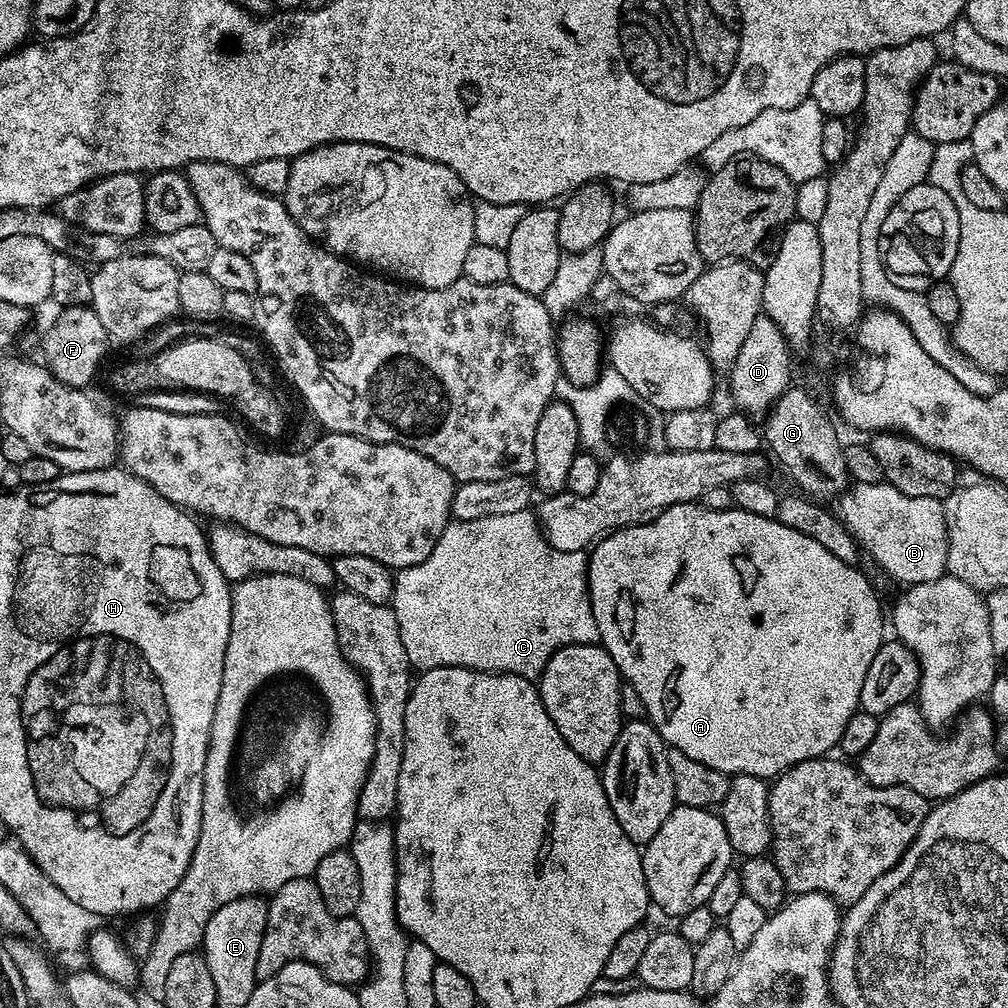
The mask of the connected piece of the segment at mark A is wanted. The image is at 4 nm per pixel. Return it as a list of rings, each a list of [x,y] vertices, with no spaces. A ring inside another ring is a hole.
[[[699,502],[691,504],[675,504],[669,508],[657,511],[656,515],[639,523],[617,528],[595,541],[594,547],[588,556],[588,597],[590,606],[594,610],[594,622],[598,622],[599,643],[614,658],[614,666],[618,666],[621,677],[634,690],[638,690],[638,698],[642,698],[647,719],[656,728],[656,732],[668,748],[677,748],[686,754],[686,758],[694,758],[694,762],[702,762],[719,772],[727,772],[729,777],[734,776],[759,776],[761,778],[775,778],[786,769],[804,760],[815,760],[829,755],[831,748],[835,749],[842,738],[842,730],[846,730],[846,722],[857,712],[862,694],[862,682],[866,682],[866,670],[870,670],[870,662],[874,662],[874,654],[878,654],[880,645],[885,643],[884,628],[886,632],[886,612],[880,609],[880,600],[872,589],[872,584],[859,572],[859,567],[842,562],[842,558],[834,558],[830,550],[825,550],[814,538],[806,538],[806,534],[798,534],[798,530],[790,530],[790,526],[782,526],[775,518],[760,517],[750,514],[735,506],[726,510],[706,510]]]

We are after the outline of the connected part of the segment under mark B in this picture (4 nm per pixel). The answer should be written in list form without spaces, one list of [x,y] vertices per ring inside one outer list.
[[[856,484],[838,498],[838,515],[855,537],[857,545],[876,559],[888,576],[893,576],[900,586],[934,582],[948,570],[948,535],[944,505],[934,498],[914,498],[902,494],[894,485]]]

